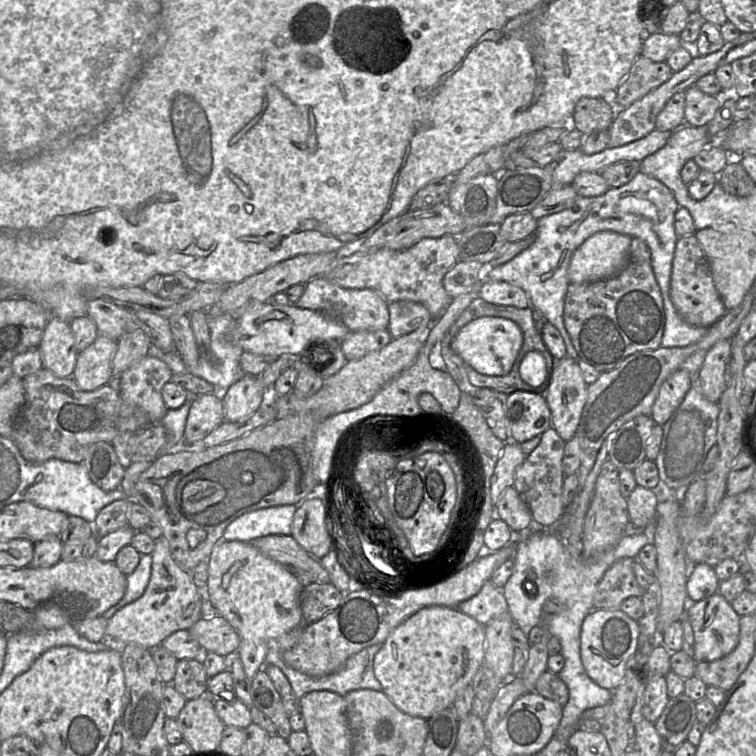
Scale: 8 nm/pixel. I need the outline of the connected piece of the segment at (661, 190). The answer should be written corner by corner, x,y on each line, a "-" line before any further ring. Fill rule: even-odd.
639,171
630,182
623,186
610,188
600,196
581,197
578,195
572,207
538,219
538,226
532,244
505,264
492,269
487,269
486,267
486,271
483,273
483,280
506,281
522,288
528,296
529,305
533,310
537,314
540,314
546,322
550,322
555,326
560,332
566,346
567,356
578,360
578,354
564,325
564,302
570,283
568,268
571,257
586,239
597,232
613,231
636,237
643,240
651,251
651,265
663,299
665,325
661,346
665,348
690,346
697,343
706,334
708,328
693,326
685,322
676,311
670,299
672,263
676,243
679,238
674,228
675,213
678,208
679,204
672,191
666,185

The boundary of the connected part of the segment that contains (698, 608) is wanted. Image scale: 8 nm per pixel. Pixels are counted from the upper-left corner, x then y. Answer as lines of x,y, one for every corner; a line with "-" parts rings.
718,592
698,602
690,602
685,617
694,633
694,660
696,662
715,661
727,656
739,642
740,617

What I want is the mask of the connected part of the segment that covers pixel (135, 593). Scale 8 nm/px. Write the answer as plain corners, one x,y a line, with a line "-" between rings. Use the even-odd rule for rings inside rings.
142,554
137,568
127,576
127,587
121,600
102,614
104,618
110,619
122,607
140,598
146,590
150,581
152,570
152,555

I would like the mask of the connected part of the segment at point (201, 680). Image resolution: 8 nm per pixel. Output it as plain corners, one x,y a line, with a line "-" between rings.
201,658
178,660
171,684
186,700
206,695
208,677

